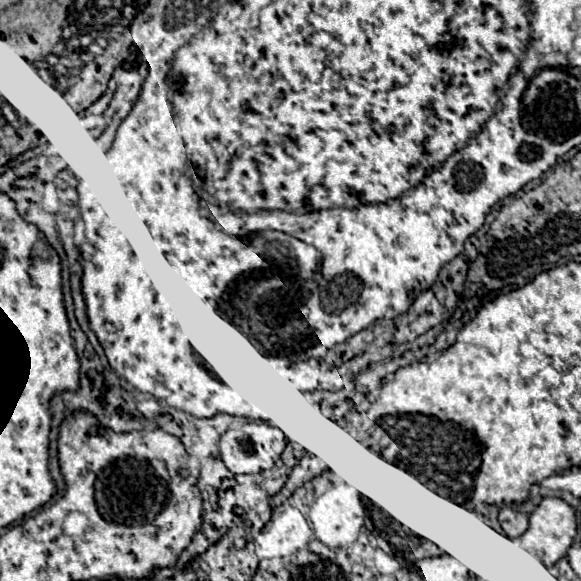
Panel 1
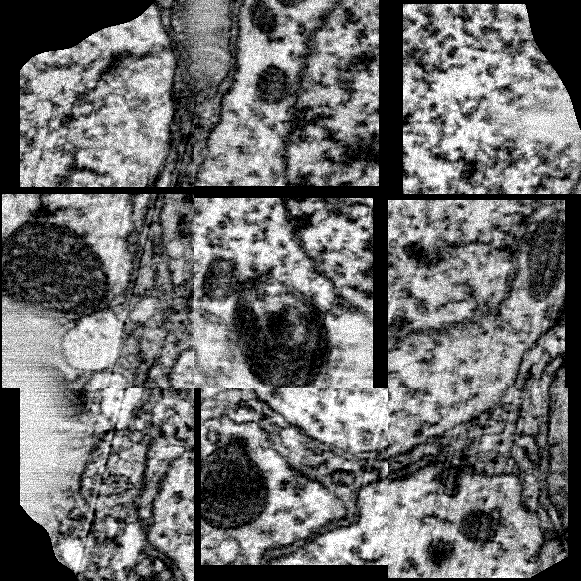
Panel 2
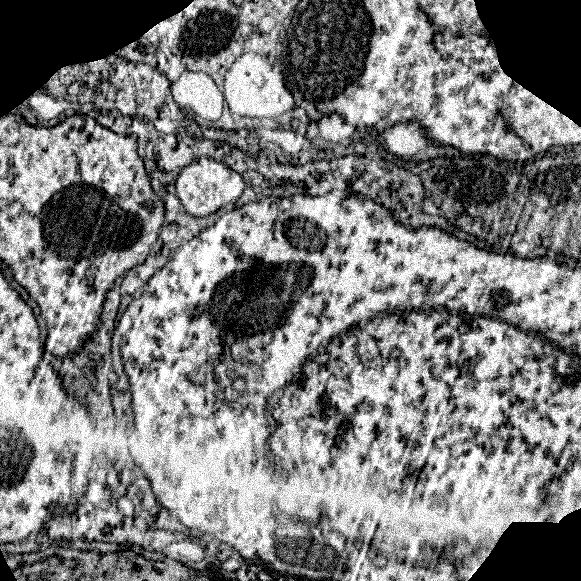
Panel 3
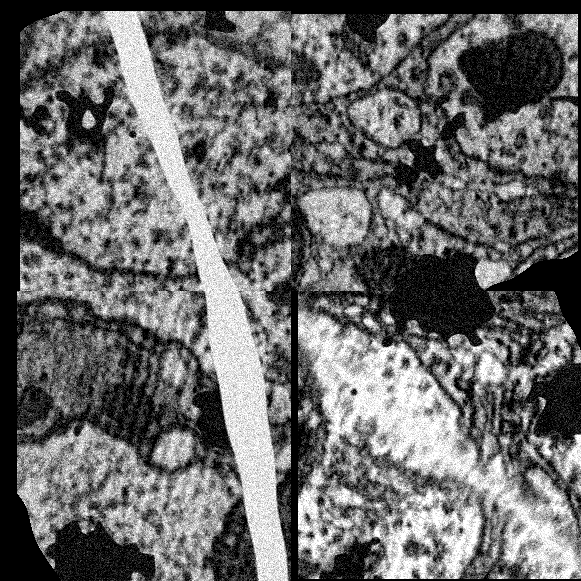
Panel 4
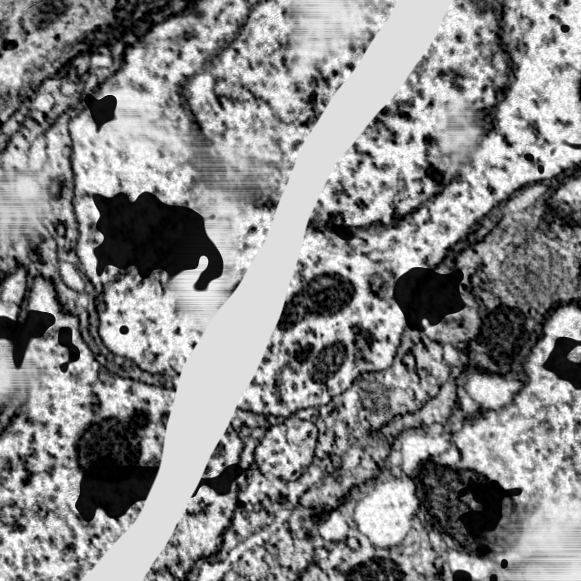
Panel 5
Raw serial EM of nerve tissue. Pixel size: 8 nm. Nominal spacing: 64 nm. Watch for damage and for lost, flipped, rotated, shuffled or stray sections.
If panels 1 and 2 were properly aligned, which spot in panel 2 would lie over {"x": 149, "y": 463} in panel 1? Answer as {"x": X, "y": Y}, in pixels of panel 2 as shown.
{"x": 243, "y": 460}

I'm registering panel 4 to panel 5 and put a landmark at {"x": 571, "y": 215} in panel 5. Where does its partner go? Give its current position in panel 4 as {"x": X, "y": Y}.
{"x": 24, "y": 343}

